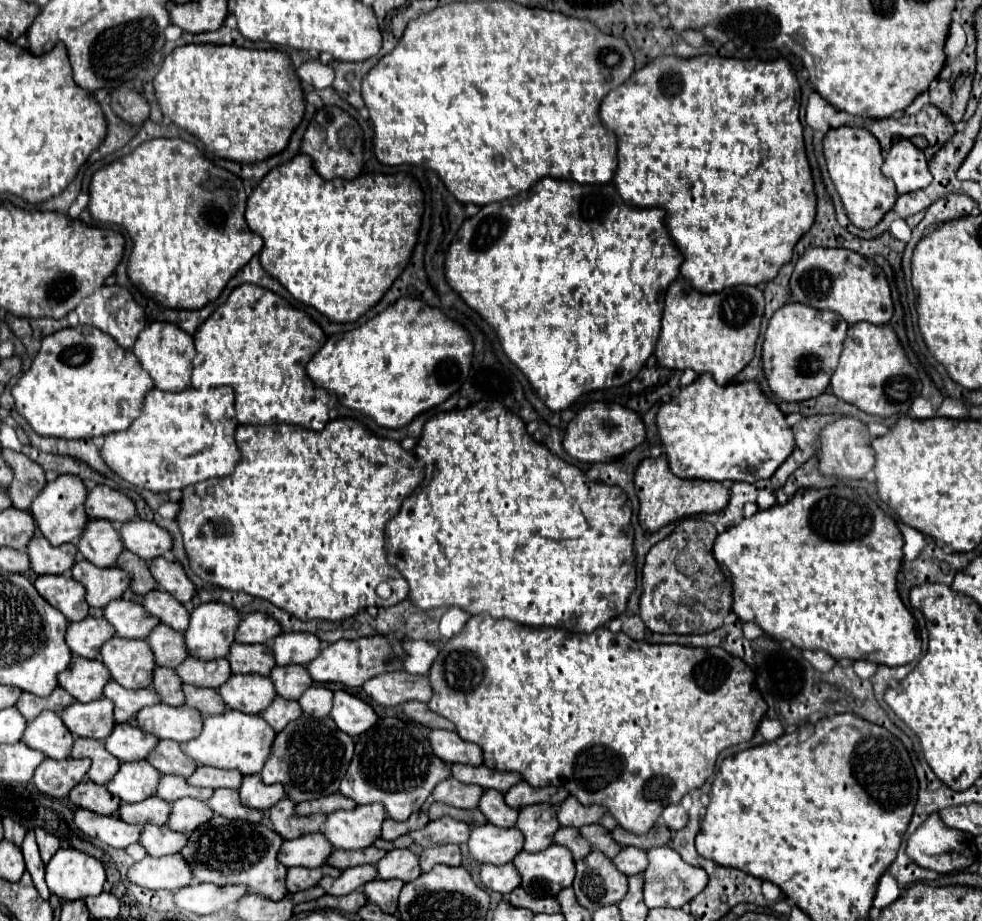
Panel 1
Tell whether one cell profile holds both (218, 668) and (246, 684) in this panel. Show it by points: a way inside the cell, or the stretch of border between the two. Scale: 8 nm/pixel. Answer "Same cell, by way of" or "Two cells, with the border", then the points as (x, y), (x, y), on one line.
Two cells, with the border (217, 690), (221, 685), (223, 685), (223, 683), (226, 683), (229, 680), (229, 677), (232, 674)

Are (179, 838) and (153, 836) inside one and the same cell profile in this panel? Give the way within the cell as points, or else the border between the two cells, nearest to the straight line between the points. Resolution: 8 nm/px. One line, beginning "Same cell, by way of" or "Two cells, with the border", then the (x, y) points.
Same cell, by way of (166, 841)

